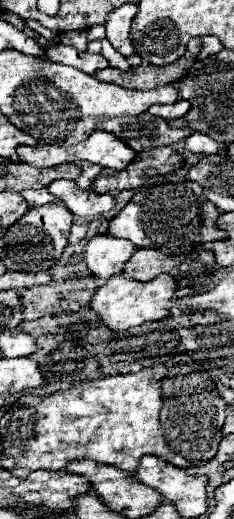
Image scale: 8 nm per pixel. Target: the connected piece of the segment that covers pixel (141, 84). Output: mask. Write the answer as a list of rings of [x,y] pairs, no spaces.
[[[192,38],[188,42],[186,54],[176,60],[170,66],[150,66],[150,64],[142,64],[136,68],[130,68],[128,72],[118,72],[116,68],[106,68],[106,70],[98,70],[94,76],[100,82],[108,82],[108,84],[118,84],[122,88],[130,88],[130,90],[152,90],[156,86],[164,86],[164,84],[172,84],[178,82],[186,76],[186,72],[190,70],[190,66],[194,64],[196,56],[200,54],[202,48],[202,40],[200,38]]]

